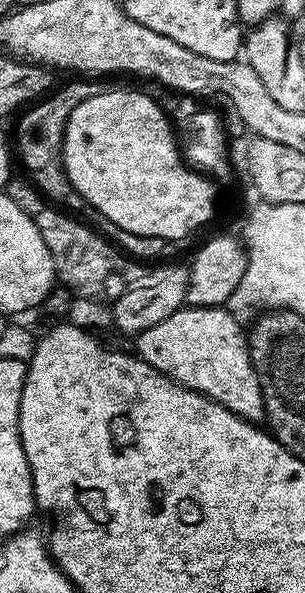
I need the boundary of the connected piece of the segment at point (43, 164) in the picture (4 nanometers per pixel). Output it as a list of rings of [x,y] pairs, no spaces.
[[[87,82],[91,83],[71,83],[68,87],[61,88],[59,92],[56,90],[54,93],[48,94],[42,101],[28,106],[26,110],[18,116],[18,118],[20,117],[19,147],[17,143],[18,158],[19,155],[23,158],[23,163],[27,166],[28,171],[26,174],[29,176],[30,182],[38,187],[40,192],[42,192],[52,204],[62,205],[68,212],[74,213],[82,222],[86,223],[87,226],[94,227],[100,235],[122,248],[126,254],[140,261],[158,260],[155,258],[162,253],[163,247],[165,247],[164,240],[158,239],[157,237],[145,237],[137,233],[129,233],[125,229],[113,225],[113,221],[109,221],[106,217],[99,214],[97,209],[90,207],[90,205],[77,194],[73,189],[73,185],[67,179],[67,171],[63,168],[63,134],[67,128],[69,117],[73,113],[73,109],[77,109],[77,105],[81,105],[81,101],[101,94],[105,89],[104,84],[99,84],[102,82]]]

